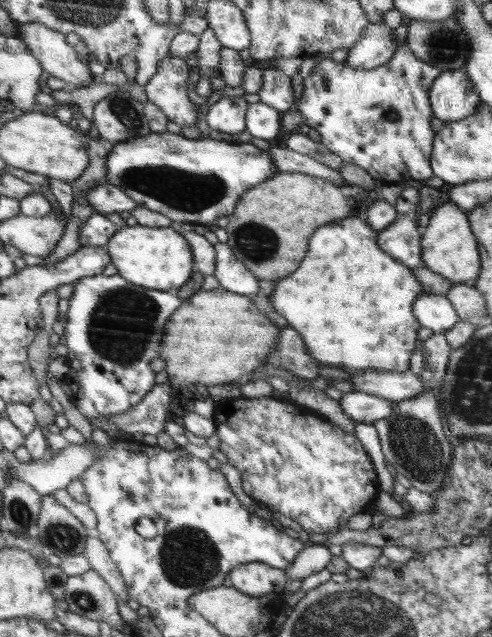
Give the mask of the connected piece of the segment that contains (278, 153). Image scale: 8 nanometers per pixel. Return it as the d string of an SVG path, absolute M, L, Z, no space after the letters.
M286 147L268 148L270 157L274 161L274 167L278 172L300 172L310 174L317 177L324 177L327 181L347 187L348 183L341 177L340 172L336 169L326 167L324 163L308 157L307 155L292 151Z

